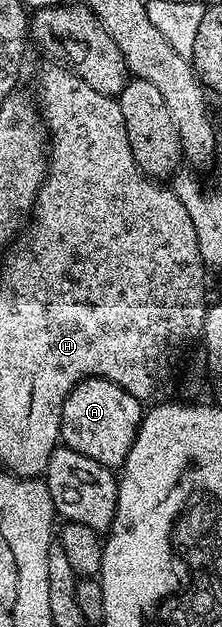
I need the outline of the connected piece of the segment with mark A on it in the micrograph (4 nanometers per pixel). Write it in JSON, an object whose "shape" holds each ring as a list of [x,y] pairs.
{"shape":[[[84,379],[64,401],[62,410],[62,433],[61,442],[71,447],[76,453],[84,453],[84,457],[92,457],[100,465],[111,469],[121,468],[126,462],[128,453],[136,441],[138,426],[142,423],[144,414],[143,404],[132,393],[128,393],[120,385],[116,385],[107,379]]]}

